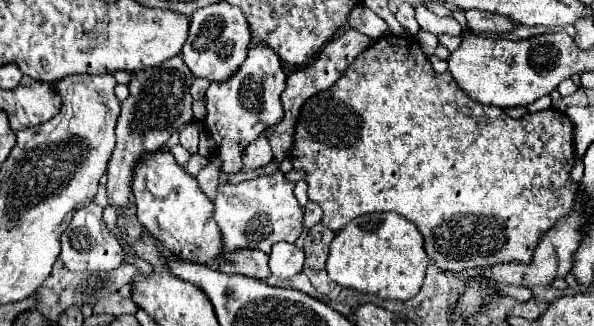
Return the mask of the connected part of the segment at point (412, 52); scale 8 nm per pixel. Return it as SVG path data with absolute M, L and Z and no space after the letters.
M383 35L379 41L375 41L369 49L365 49L357 61L345 71L343 79L339 79L331 89L311 97L299 113L297 127L293 133L293 145L289 151L289 159L293 163L295 171L305 171L305 183L309 185L309 201L319 203L323 209L321 223L331 229L333 233L339 233L349 221L353 221L359 215L375 213L375 211L393 211L417 225L417 229L425 237L425 251L433 263L439 263L441 271L447 273L461 273L469 269L481 269L491 267L497 263L507 261L521 261L529 263L533 257L533 251L537 243L541 241L543 233L547 233L559 217L565 217L571 211L577 185L569 181L569 173L575 163L575 149L573 149L573 123L567 119L567 115L559 109L547 109L539 113L527 113L521 119L509 117L499 107L487 107L481 103L475 103L467 99L467 95L453 83L451 73L435 73L429 59L419 47L419 41L415 37L399 37L399 35Z

